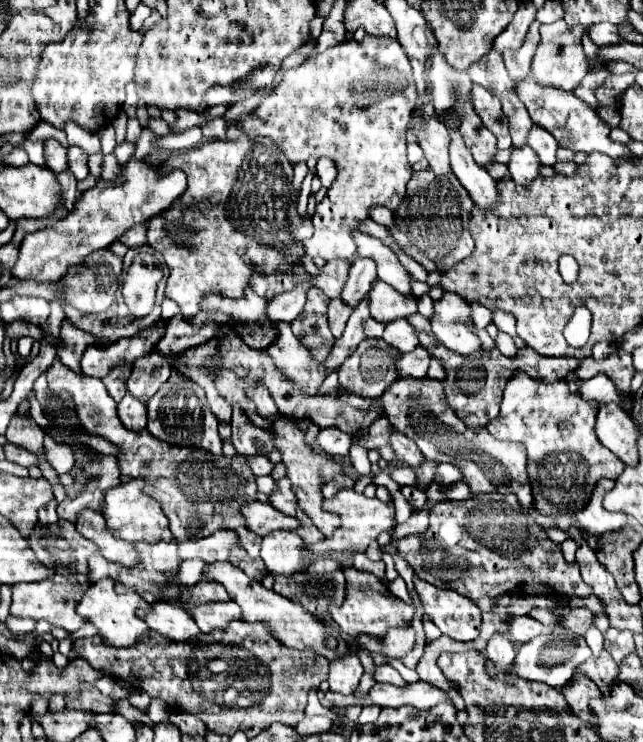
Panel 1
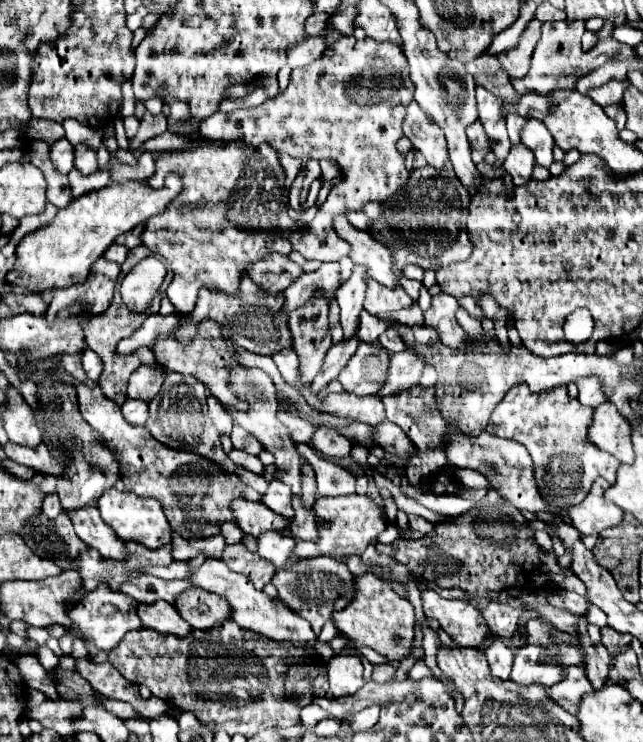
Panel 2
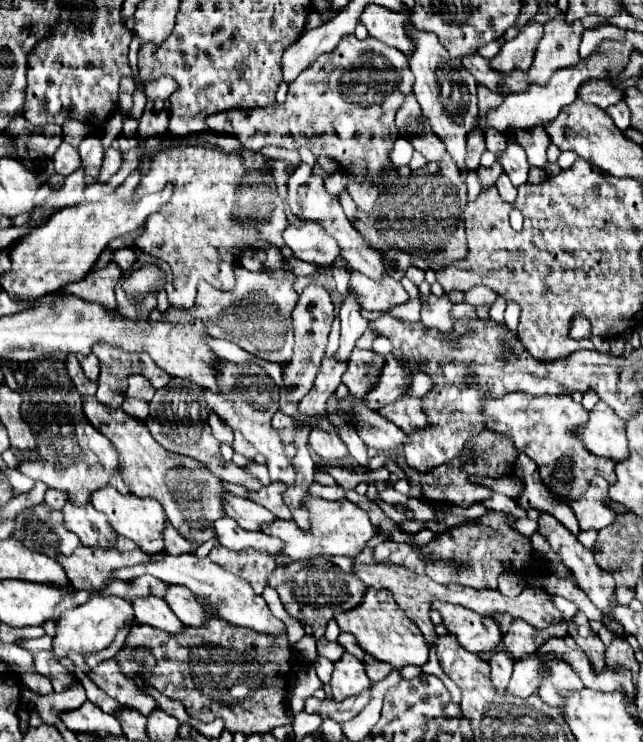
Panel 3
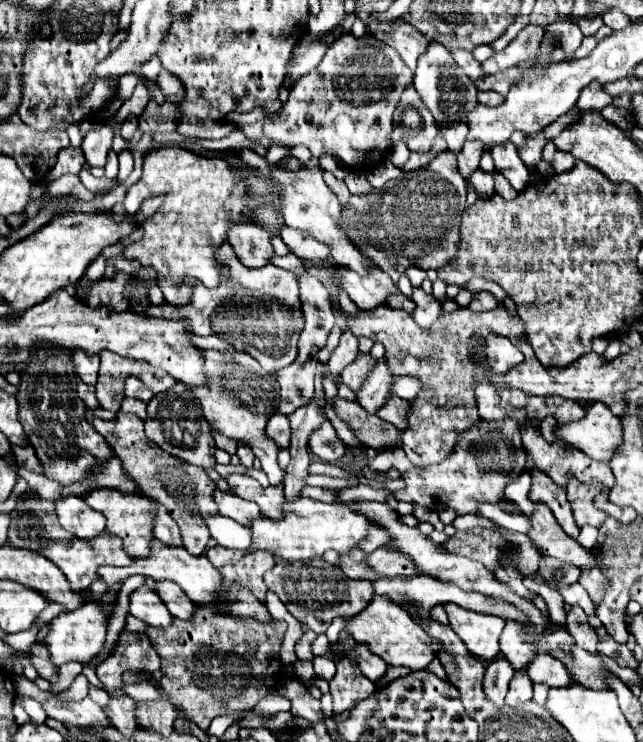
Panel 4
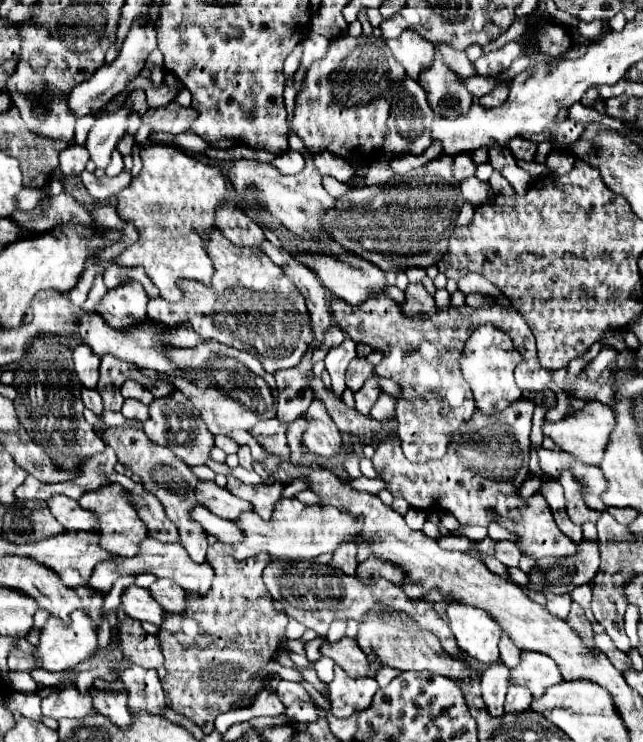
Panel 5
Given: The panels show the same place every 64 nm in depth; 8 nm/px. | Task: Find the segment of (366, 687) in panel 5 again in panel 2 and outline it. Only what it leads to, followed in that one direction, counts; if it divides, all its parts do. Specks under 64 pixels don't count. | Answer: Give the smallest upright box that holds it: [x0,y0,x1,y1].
[328,654,362,698]

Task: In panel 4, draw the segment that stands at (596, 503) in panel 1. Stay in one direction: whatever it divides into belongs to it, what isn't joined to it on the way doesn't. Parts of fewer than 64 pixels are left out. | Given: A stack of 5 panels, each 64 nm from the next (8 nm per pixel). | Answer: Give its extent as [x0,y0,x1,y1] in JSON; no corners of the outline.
[566,482,608,528]

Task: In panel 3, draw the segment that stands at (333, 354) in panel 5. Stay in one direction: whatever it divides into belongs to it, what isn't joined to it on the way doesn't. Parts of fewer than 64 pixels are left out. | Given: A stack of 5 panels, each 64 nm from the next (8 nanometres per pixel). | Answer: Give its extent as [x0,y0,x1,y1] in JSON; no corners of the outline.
[336,290,368,360]

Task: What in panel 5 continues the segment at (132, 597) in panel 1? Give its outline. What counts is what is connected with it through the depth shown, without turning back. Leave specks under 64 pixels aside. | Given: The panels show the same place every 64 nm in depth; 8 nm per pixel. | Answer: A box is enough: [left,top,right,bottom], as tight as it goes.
[36,610,98,672]

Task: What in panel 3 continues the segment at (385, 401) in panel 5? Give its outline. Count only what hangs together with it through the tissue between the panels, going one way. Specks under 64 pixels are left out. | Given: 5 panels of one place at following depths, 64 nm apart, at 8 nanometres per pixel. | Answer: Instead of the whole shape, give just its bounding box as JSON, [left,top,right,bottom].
[380,396,428,434]

